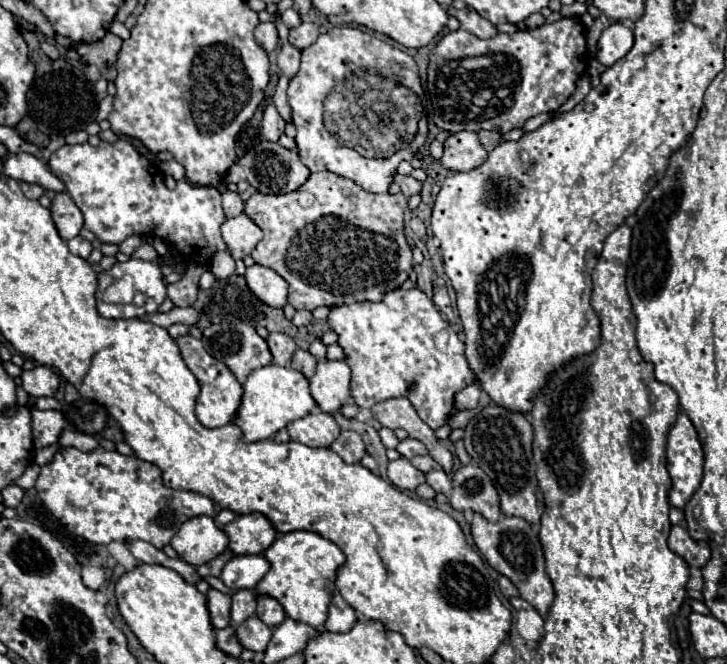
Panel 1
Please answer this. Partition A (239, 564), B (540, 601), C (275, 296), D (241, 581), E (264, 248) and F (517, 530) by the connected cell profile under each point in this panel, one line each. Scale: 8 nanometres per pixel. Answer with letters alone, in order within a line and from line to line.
A D
B F
C
E

